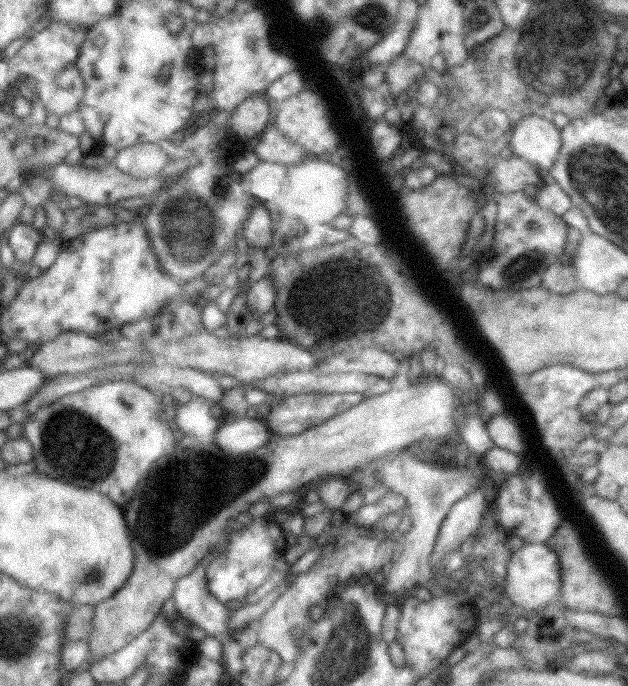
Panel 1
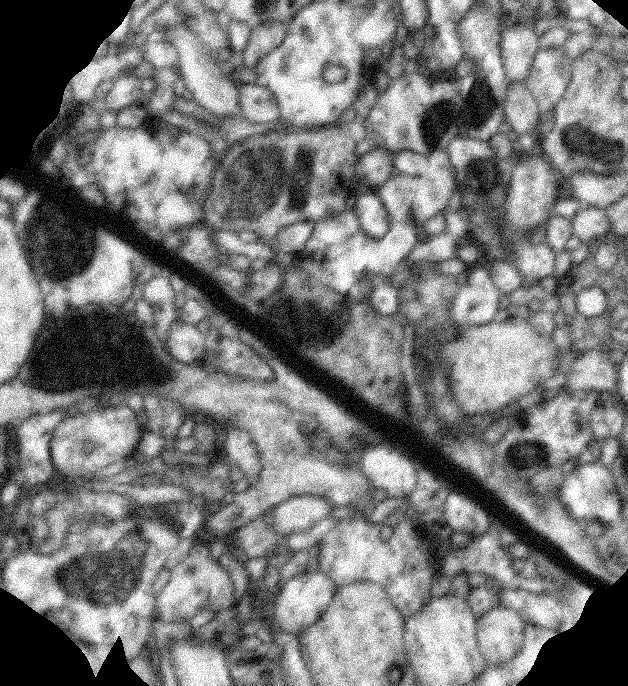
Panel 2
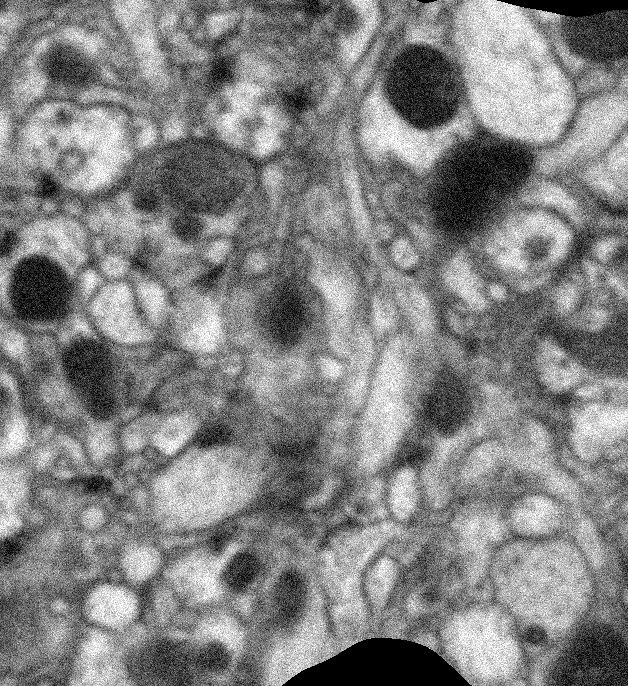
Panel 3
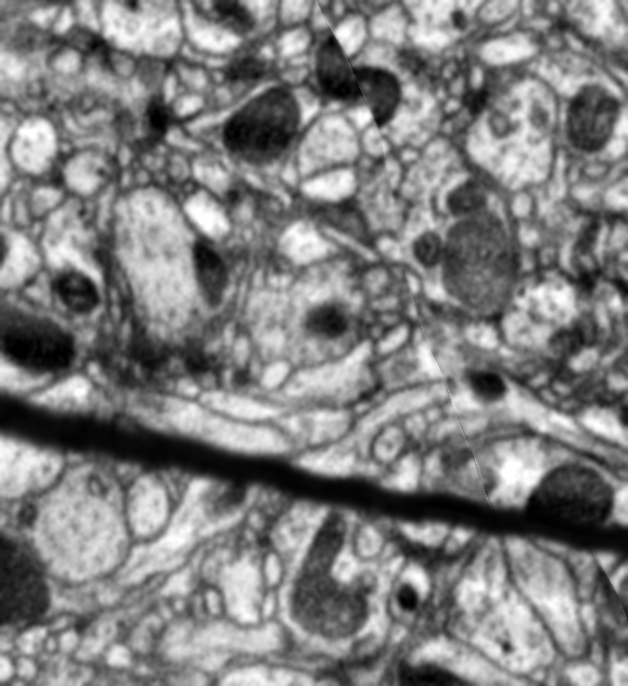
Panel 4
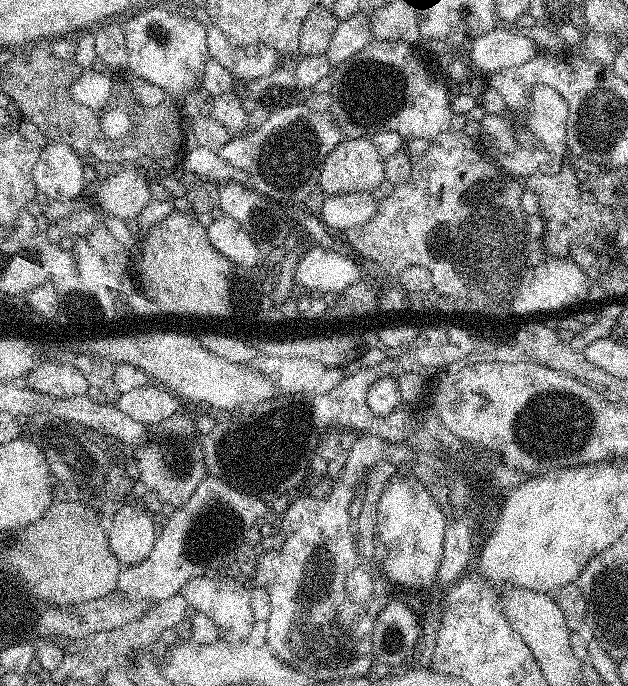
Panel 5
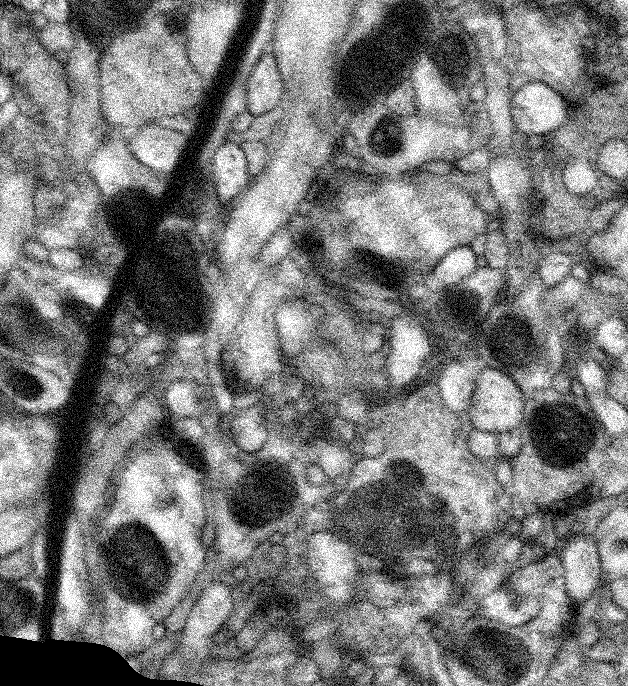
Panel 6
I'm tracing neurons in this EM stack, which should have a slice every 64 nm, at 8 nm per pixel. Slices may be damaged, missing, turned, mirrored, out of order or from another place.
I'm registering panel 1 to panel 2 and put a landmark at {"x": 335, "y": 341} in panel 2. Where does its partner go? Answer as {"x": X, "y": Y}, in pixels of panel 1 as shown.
{"x": 386, "y": 304}

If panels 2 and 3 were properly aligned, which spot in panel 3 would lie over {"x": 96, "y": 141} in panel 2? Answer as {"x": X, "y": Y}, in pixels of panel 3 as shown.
{"x": 267, "y": 37}

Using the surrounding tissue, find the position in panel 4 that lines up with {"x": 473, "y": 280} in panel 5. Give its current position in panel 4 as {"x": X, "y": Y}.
{"x": 461, "y": 291}

